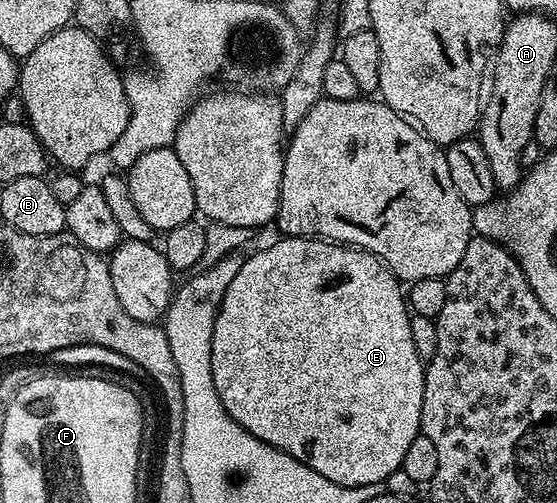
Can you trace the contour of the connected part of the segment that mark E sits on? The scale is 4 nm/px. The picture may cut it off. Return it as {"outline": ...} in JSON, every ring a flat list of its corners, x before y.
{"outline":[[288,238,278,239,272,246,256,252,252,258,244,257,240,271,229,284,221,300,217,320,213,324,213,384,221,404,245,432,257,436,265,444,288,454,293,460,308,465,328,480,341,486,361,486,386,483,387,477,394,470,400,469,405,460,405,448,421,432,419,417,423,403,424,359,419,357,417,348,413,348,411,331,411,314,404,287,398,278,388,270,387,265,367,250,345,246,338,242,328,242,322,238]]}

